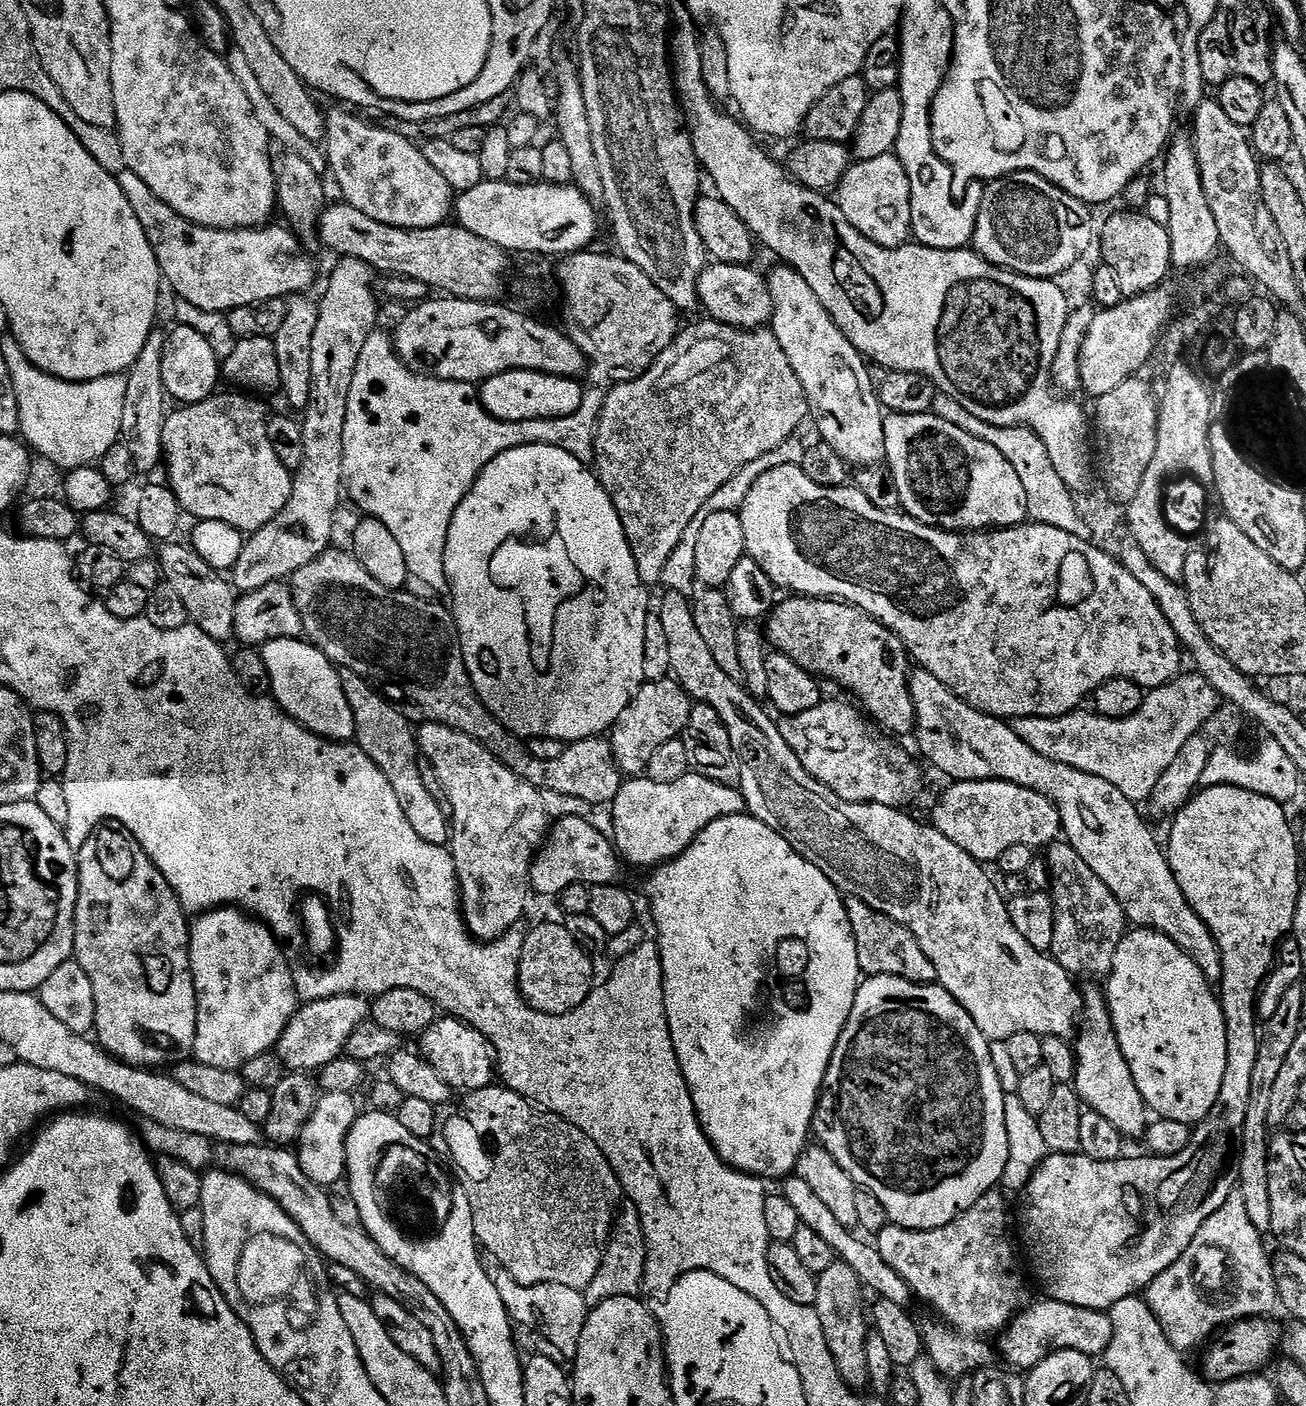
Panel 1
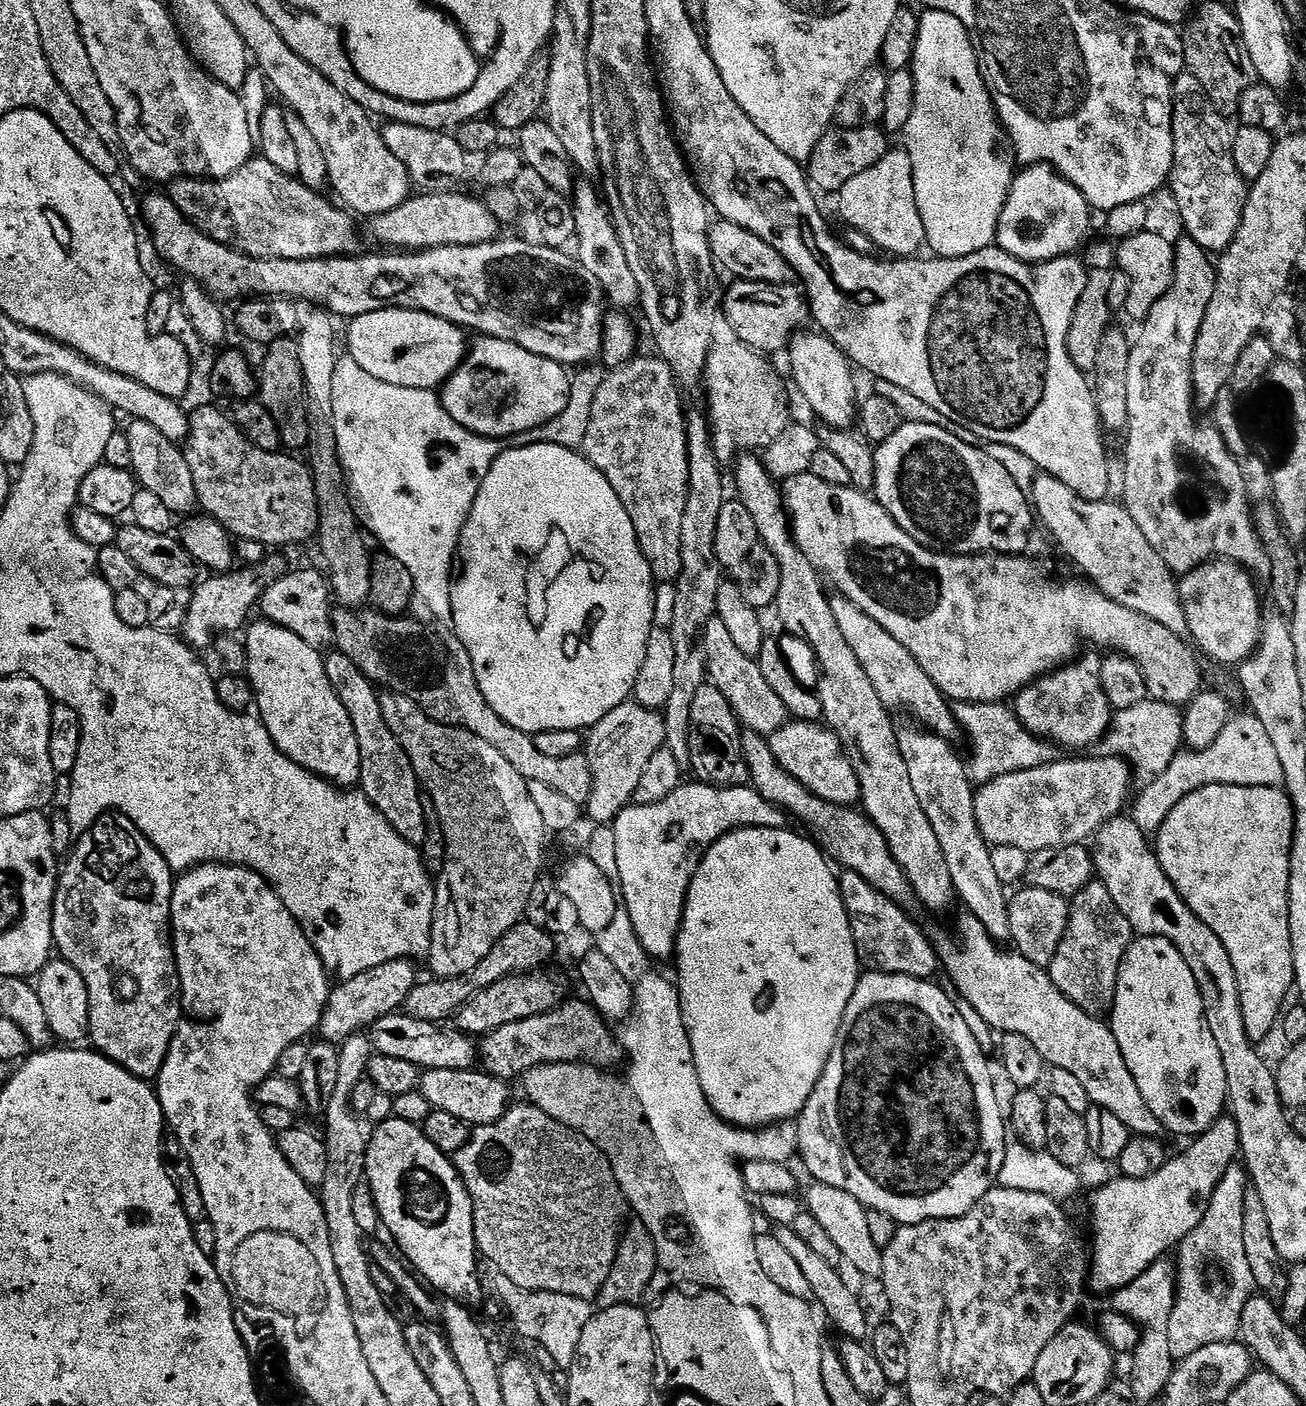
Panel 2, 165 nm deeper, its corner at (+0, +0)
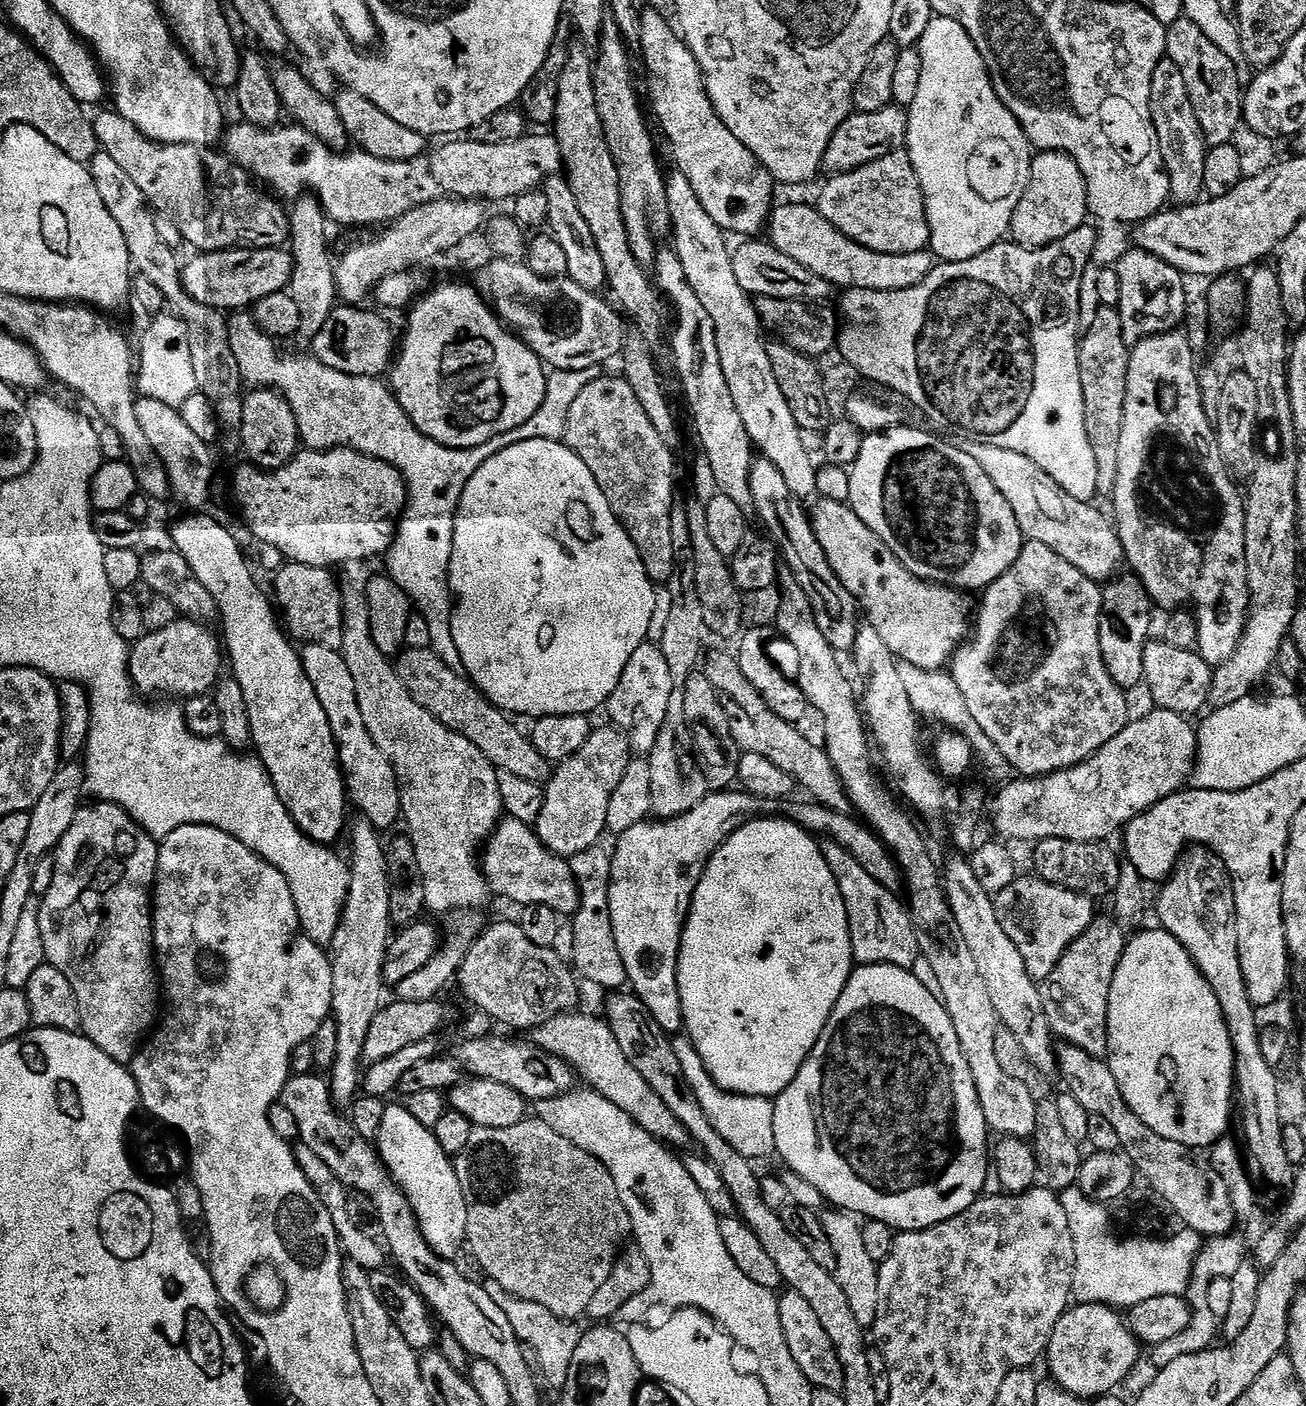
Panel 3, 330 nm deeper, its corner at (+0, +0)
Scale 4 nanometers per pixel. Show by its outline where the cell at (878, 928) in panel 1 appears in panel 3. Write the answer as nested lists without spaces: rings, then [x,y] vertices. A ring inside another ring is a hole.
[[[828,842],[823,845],[824,857],[838,882],[838,890],[846,902],[846,914],[850,922],[852,958],[857,965],[889,964],[911,969],[915,960],[921,959],[916,928],[912,924],[912,913],[897,893],[886,890],[842,846]]]

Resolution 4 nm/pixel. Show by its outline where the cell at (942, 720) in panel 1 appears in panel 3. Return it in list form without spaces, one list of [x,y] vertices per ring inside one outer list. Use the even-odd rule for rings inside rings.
[[[763,458],[753,463],[751,490],[754,512],[757,512],[764,522],[764,530],[776,545],[787,571],[791,572],[802,586],[816,615],[818,630],[822,630],[826,642],[830,642],[837,654],[851,653],[855,646],[858,601],[849,594],[846,586],[842,586],[838,574],[834,574],[834,566],[830,566],[826,550],[822,550],[822,542],[818,542],[805,505],[790,490],[790,486],[786,486],[782,470],[778,470],[774,462]]]

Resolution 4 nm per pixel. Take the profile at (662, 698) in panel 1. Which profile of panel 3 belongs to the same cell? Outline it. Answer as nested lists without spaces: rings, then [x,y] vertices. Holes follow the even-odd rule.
[[[597,727],[590,734],[590,738],[586,738],[586,746],[582,746],[582,750],[578,750],[578,754],[574,754],[569,760],[559,761],[555,765],[552,778],[547,781],[544,788],[542,814],[534,825],[537,838],[555,856],[571,858],[601,843],[600,835],[605,835],[607,829],[607,806],[610,805],[610,798],[614,794],[615,787],[622,781],[629,761],[627,738],[612,728]]]

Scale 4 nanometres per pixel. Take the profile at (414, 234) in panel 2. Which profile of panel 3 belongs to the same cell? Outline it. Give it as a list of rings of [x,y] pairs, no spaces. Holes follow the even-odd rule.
[[[228,248],[225,252],[202,252],[193,255],[193,260],[183,265],[184,289],[198,302],[211,308],[219,308],[232,314],[237,310],[248,310],[269,294],[285,291],[292,281],[294,263],[291,251],[278,248]]]

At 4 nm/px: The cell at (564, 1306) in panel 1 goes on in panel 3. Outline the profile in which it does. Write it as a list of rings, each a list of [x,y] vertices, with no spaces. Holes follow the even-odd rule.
[[[485,1279],[483,1286],[486,1294],[490,1294],[494,1302],[498,1302],[498,1307],[502,1309],[502,1314],[506,1314],[510,1326],[514,1326],[514,1334],[520,1339],[520,1343],[534,1357],[535,1367],[543,1383],[548,1383],[556,1390],[563,1390],[566,1378],[570,1374],[570,1358],[574,1358],[574,1350],[582,1335],[581,1329],[576,1329],[575,1323],[560,1320],[554,1314],[550,1314],[550,1310],[546,1310],[546,1306],[538,1306],[538,1302],[526,1302],[517,1296],[511,1296],[506,1290],[502,1290],[502,1286],[498,1286],[498,1282]]]

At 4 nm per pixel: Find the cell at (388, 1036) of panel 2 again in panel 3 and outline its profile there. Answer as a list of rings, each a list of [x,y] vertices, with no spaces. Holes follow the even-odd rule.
[[[489,1034],[487,1036],[473,1036],[461,1039],[461,1044],[453,1052],[450,1052],[451,1059],[456,1061],[461,1073],[478,1080],[502,1082],[502,1086],[510,1086],[510,1090],[518,1090],[518,1094],[522,1094],[525,1101],[528,1102],[558,1098],[577,1087],[578,1077],[576,1073],[562,1058],[542,1050],[534,1043],[525,1042],[525,1044],[522,1044],[518,1040],[507,1040],[504,1036],[496,1035]]]

